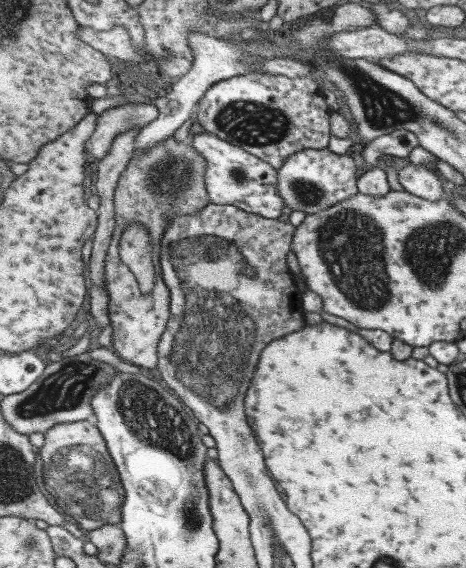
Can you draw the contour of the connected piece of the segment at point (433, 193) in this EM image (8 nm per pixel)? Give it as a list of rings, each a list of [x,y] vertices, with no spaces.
[[[407,164],[397,171],[397,182],[409,194],[433,201],[445,198],[443,186],[432,169],[421,164]]]

